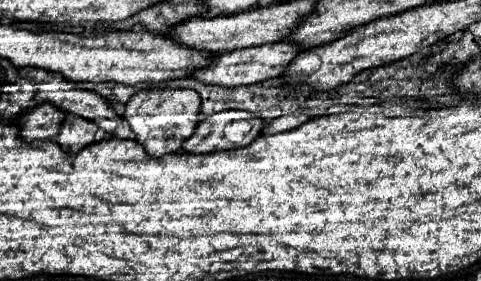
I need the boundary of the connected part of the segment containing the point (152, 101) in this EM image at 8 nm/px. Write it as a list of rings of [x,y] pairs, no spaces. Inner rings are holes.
[[[142,89],[126,103],[124,119],[130,123],[134,139],[148,155],[160,157],[164,153],[176,153],[200,121],[200,97],[192,89]]]

